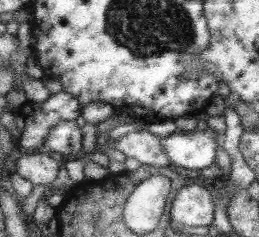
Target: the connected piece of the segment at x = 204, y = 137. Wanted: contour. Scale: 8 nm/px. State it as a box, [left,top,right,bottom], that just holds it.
[163,128,223,174]

